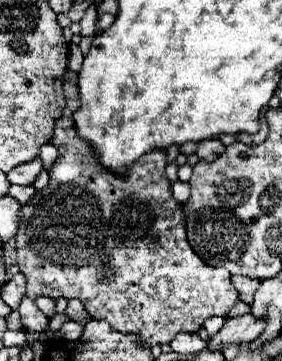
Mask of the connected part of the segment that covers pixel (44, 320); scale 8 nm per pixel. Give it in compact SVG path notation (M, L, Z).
M27 295L21 299L19 313L21 313L21 323L27 331L39 333L46 331L49 318L42 311L39 311L35 301L31 301Z

